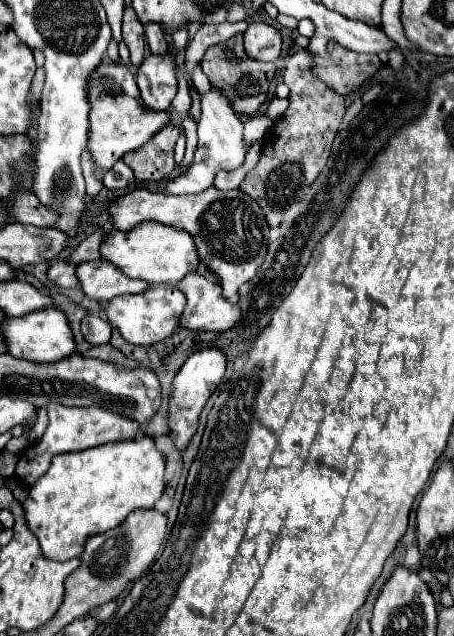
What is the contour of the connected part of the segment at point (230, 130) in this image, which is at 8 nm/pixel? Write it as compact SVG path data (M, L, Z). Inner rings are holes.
M211 88L211 92L207 92L201 98L199 144L197 144L195 158L193 158L191 166L187 168L187 172L181 174L181 178L175 178L165 186L165 194L203 192L203 190L213 186L215 174L219 170L231 172L231 170L237 170L239 166L243 166L245 154L247 154L247 146L245 146L245 140L243 140L243 124L241 124L239 116L235 112L231 112L231 106L229 106L227 98L223 96L223 92L217 90L217 88Z

